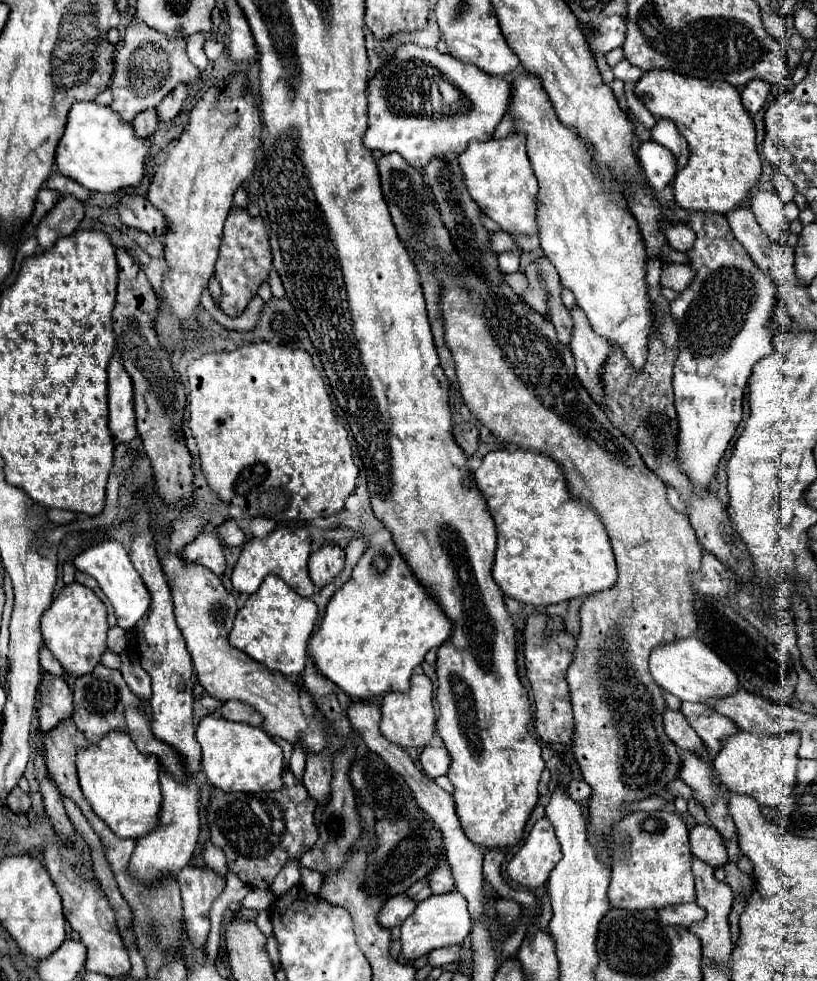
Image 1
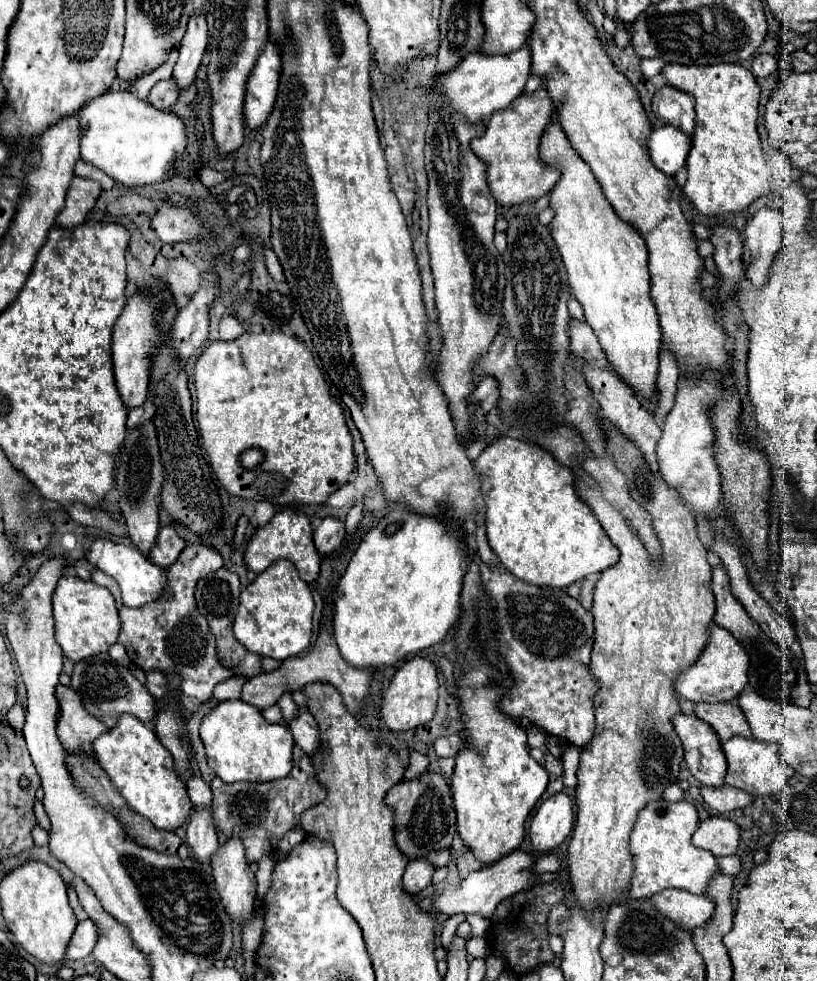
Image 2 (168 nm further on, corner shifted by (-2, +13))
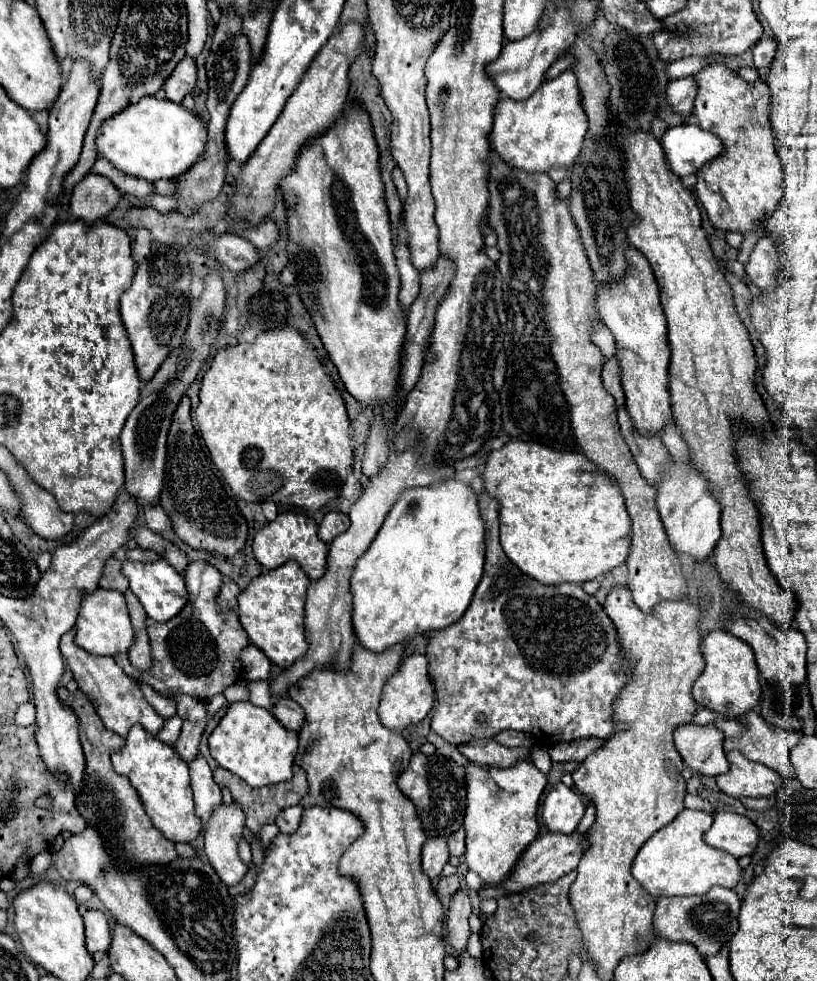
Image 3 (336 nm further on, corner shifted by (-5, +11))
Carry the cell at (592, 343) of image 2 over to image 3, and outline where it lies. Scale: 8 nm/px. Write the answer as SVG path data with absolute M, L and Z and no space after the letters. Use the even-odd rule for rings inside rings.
M604 359L602 365L602 381L604 381L604 389L616 399L616 405L622 407L624 405L624 391L620 385L620 375L618 375L618 361L616 359Z

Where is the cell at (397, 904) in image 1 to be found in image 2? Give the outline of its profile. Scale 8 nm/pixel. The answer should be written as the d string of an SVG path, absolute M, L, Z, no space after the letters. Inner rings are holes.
M419 857L419 859L409 861L409 865L405 869L405 875L403 875L405 889L413 895L421 893L427 885L431 885L433 873L435 873L435 867L429 863L429 859Z

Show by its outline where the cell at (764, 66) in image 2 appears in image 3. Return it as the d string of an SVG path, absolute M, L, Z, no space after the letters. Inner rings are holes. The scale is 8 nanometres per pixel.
M760 39L756 45L754 45L754 65L756 69L762 69L762 67L768 67L776 55L776 49L778 49L778 41L776 39Z

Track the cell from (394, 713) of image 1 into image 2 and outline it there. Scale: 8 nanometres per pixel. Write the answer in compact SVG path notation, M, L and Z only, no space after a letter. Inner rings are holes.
M421 655L407 659L391 679L391 685L387 687L381 701L381 719L385 727L393 733L403 733L403 731L415 729L417 725L429 723L433 719L435 705L437 705L437 689L439 689L439 683L437 683L435 665L431 661L425 661L425 657Z

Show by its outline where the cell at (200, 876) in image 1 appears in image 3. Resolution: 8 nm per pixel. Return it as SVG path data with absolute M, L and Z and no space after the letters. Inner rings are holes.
M200 755L196 757L196 761L188 763L188 767L190 767L190 781L192 781L192 791L194 791L196 815L200 817L202 825L206 827L212 813L216 811L216 807L222 805L222 791L214 783L208 763Z

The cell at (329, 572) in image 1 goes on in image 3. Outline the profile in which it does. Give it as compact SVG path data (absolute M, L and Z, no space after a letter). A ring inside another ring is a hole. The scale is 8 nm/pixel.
M328 513L318 529L318 537L324 543L330 543L332 539L336 539L342 531L346 531L350 527L350 519L344 513Z

